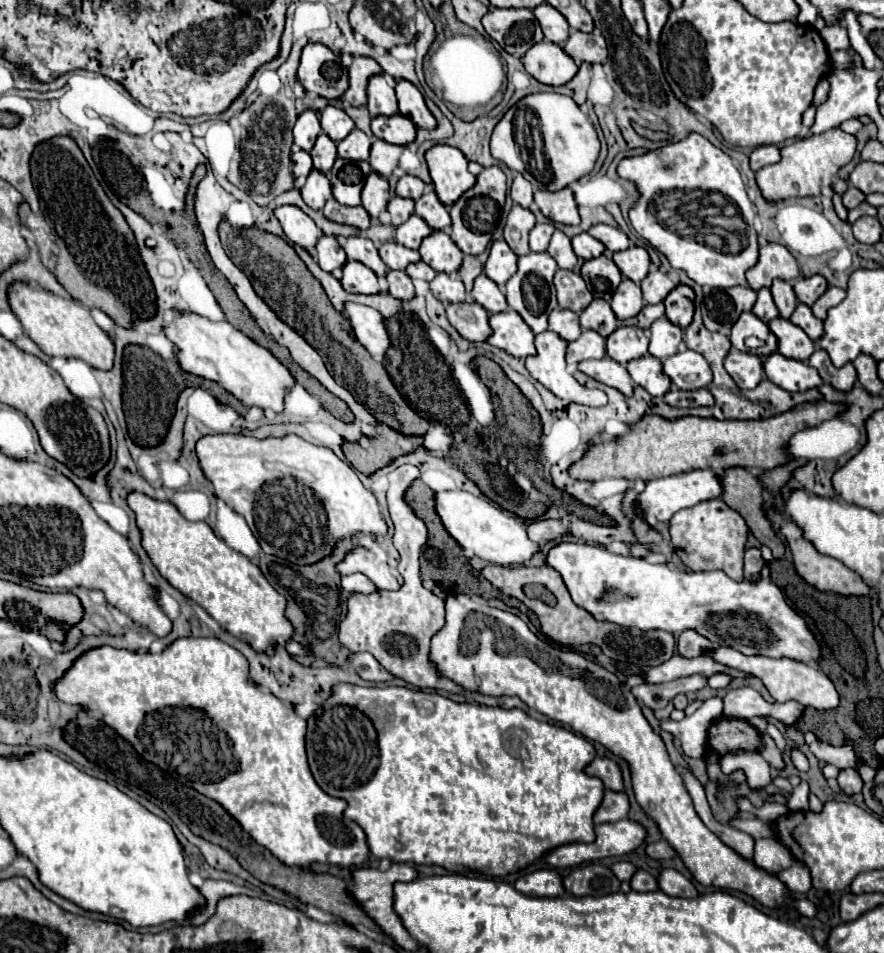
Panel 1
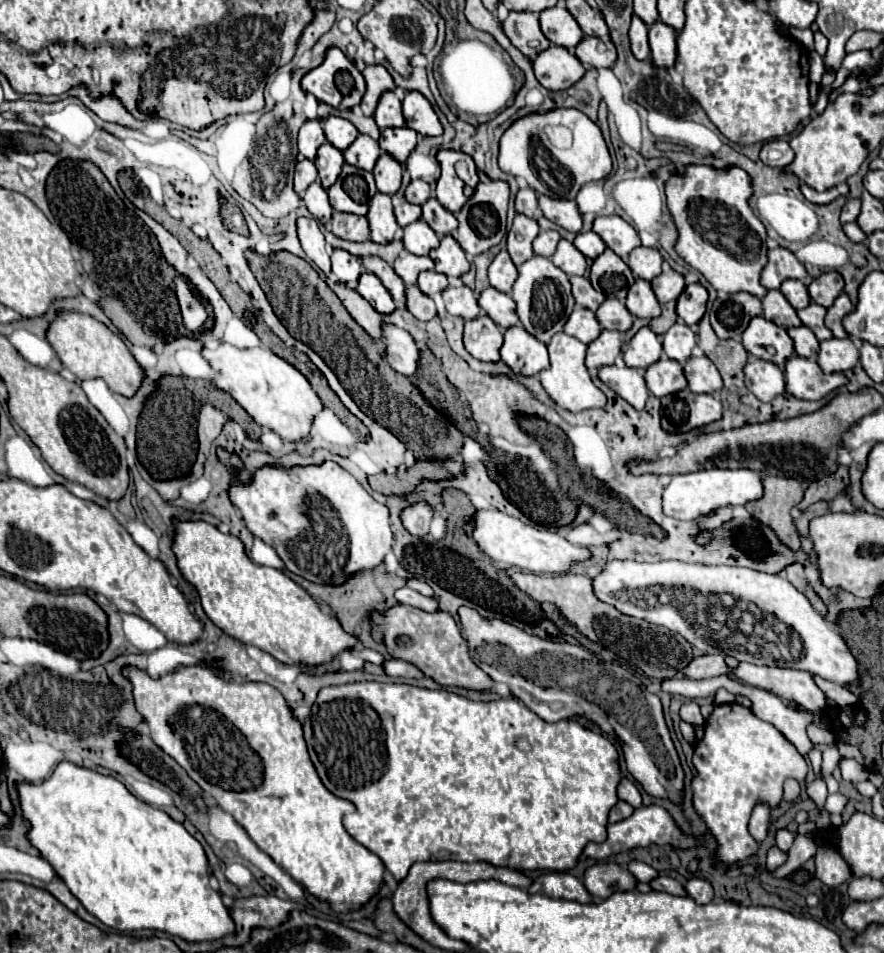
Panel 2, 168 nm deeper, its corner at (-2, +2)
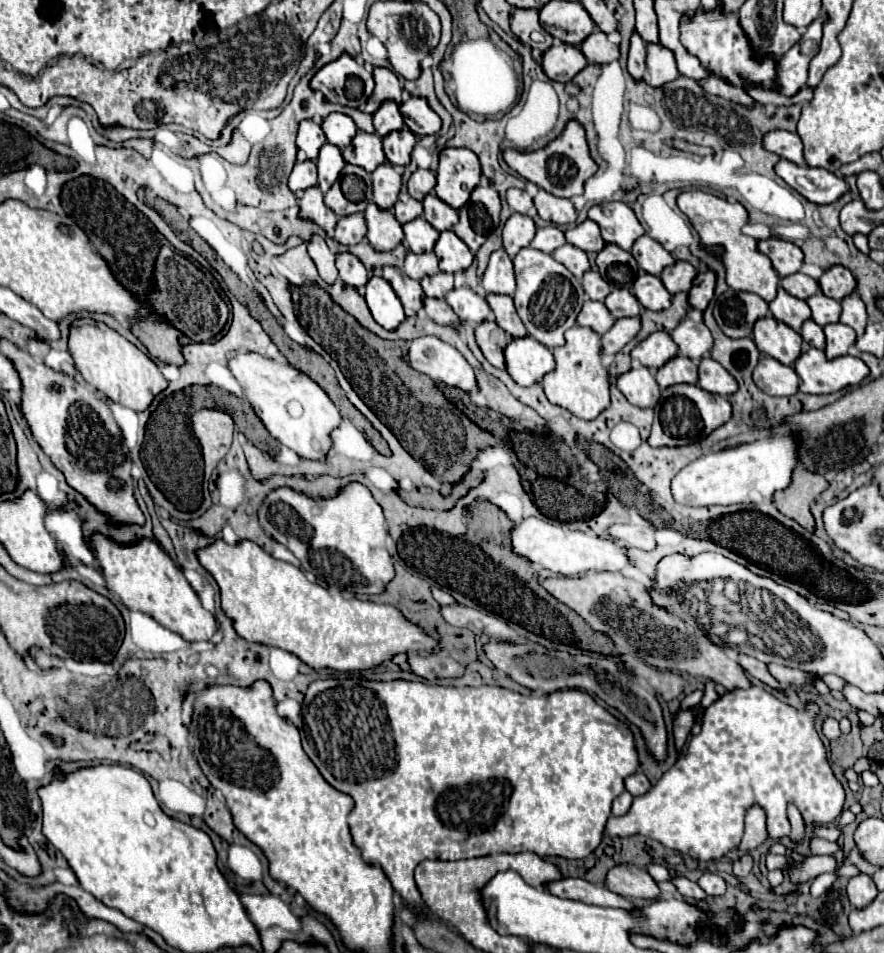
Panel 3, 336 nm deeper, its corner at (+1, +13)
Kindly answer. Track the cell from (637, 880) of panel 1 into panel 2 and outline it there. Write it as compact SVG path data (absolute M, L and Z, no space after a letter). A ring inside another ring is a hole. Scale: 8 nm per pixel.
M654 877L650 881L650 887L654 891L666 891L666 893L674 893L674 895L686 895L684 887L678 881L670 879L670 877Z

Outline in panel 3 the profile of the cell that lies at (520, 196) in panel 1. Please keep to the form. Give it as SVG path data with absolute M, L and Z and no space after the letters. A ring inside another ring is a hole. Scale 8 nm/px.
M519 188L507 190L505 200L507 200L509 208L511 208L513 212L519 212L519 214L527 214L527 212L533 208L533 200L529 198L529 194L527 194L525 190L519 190Z

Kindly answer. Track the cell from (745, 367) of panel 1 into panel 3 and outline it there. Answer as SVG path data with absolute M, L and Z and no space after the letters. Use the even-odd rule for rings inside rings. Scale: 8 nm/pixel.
M761 356L755 372L753 372L755 384L771 396L791 396L799 390L799 376L791 366L783 366L781 362L775 362L771 356Z

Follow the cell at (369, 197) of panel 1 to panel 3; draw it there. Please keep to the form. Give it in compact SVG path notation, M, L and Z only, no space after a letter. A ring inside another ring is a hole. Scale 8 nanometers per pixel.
M375 204L365 210L367 240L377 252L389 252L403 242L403 228L391 210L375 210Z

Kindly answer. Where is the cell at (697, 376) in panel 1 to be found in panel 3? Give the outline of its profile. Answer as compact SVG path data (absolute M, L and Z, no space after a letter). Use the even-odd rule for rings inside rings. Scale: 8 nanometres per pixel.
M703 358L699 364L699 386L719 396L731 396L739 390L737 380L719 362L711 358Z

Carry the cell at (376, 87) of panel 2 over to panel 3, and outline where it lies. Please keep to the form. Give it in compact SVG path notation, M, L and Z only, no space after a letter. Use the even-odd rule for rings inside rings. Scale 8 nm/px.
M375 68L373 74L375 74L375 94L371 94L369 100L373 100L377 106L381 106L387 100L401 104L403 86L401 86L399 78L387 68Z

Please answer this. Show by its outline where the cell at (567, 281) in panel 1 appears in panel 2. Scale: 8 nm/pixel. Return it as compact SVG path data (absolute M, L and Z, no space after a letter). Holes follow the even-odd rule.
M572 275L570 277L570 283L572 283L572 295L574 295L574 301L590 311L596 311L598 305L604 301L604 295L600 291L596 291L590 281L586 277L578 277L578 275Z

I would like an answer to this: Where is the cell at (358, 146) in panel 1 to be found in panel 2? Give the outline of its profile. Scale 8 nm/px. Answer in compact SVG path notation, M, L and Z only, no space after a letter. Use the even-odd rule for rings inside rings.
M358 135L356 141L344 151L344 159L346 163L350 165L356 165L360 169L366 169L366 171L372 171L374 169L374 163L380 155L380 147L378 143L370 137L370 135Z

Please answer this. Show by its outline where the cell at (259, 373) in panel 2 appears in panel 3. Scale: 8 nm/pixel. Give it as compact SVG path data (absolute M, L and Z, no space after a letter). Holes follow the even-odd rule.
M237 352L229 362L233 376L241 382L253 410L269 434L307 460L321 460L331 450L331 432L339 428L341 414L329 396L309 376L287 362L275 362L259 354Z

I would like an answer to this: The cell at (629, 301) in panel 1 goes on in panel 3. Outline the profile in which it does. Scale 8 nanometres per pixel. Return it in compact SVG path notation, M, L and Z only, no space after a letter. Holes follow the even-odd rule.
M641 272L631 290L647 310L665 310L671 306L671 294L667 292L659 276Z

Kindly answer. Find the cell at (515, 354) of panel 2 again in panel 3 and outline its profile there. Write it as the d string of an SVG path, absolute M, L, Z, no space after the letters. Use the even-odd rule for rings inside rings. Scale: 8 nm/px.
M515 338L505 350L507 372L519 386L533 386L543 380L543 376L555 370L555 360L551 350L533 338Z

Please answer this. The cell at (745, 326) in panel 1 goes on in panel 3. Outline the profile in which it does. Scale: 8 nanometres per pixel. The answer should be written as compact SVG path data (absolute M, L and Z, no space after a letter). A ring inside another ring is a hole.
M771 316L755 324L753 336L755 336L755 344L759 346L763 354L787 366L793 364L803 352L803 338L795 330L791 330L787 324L777 322Z

